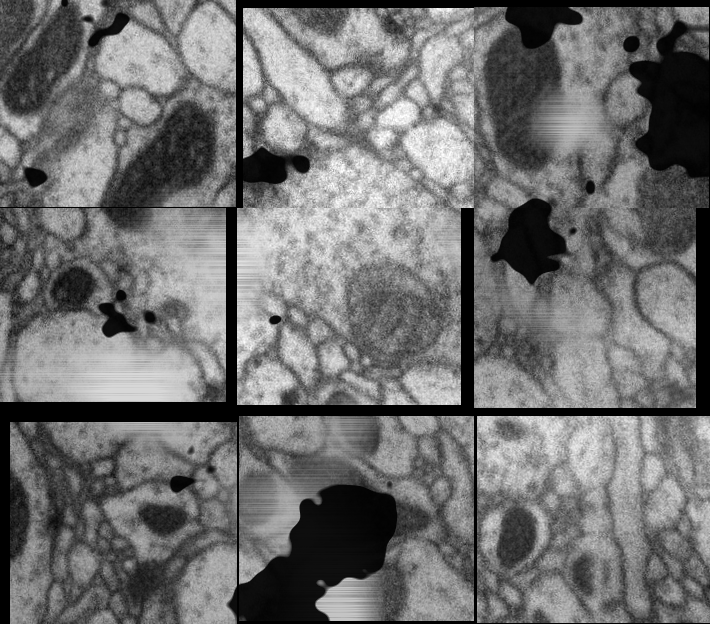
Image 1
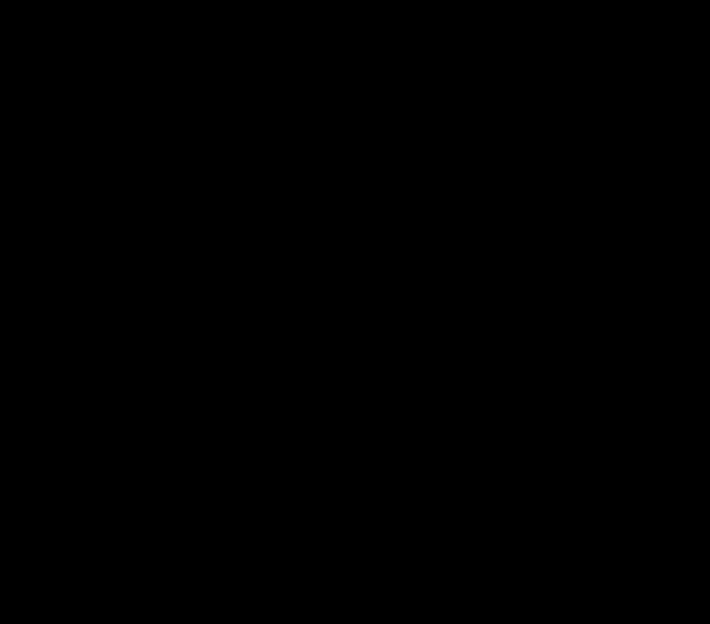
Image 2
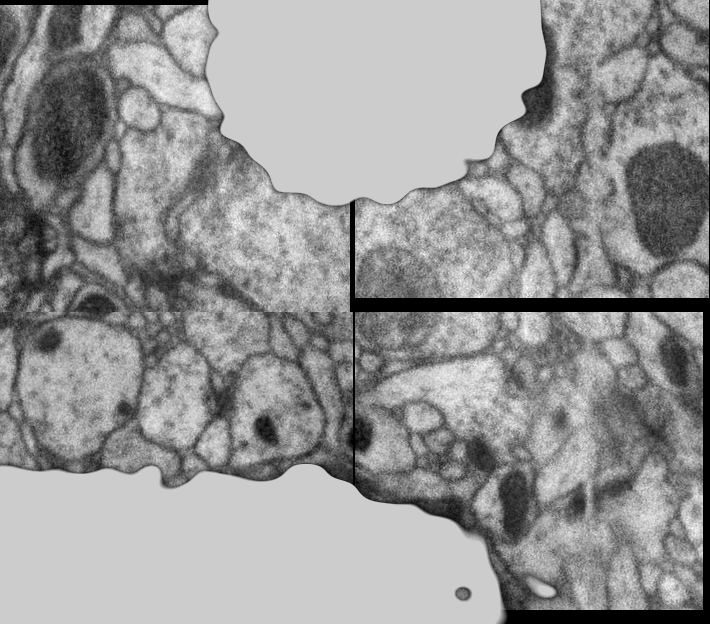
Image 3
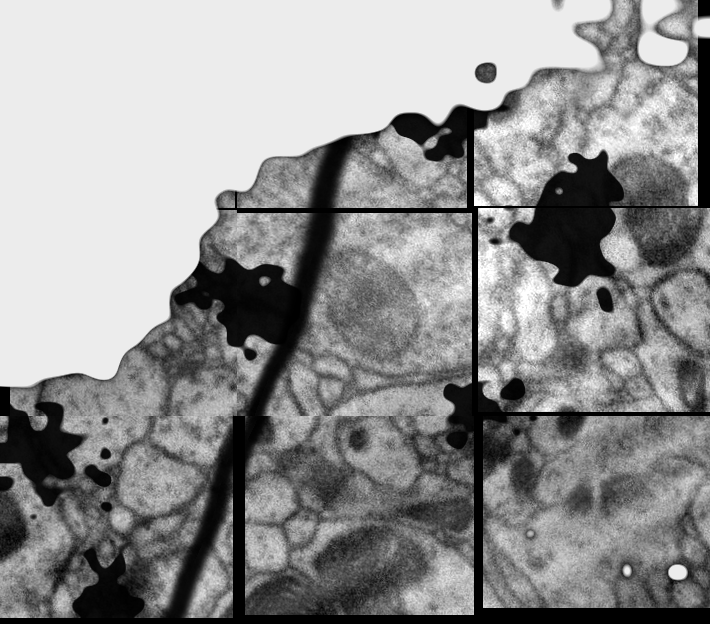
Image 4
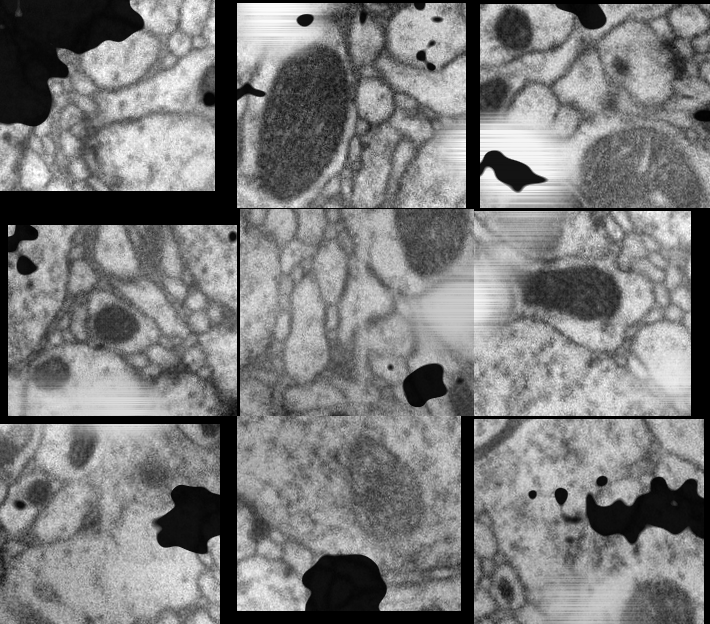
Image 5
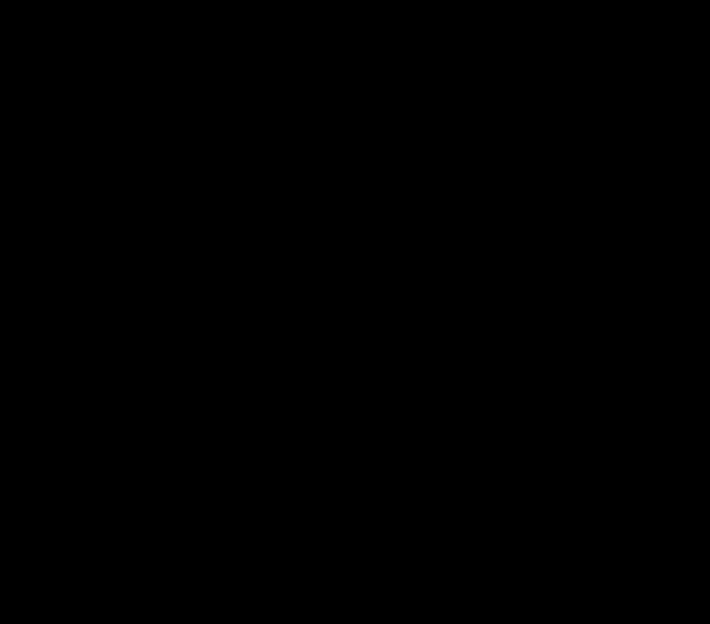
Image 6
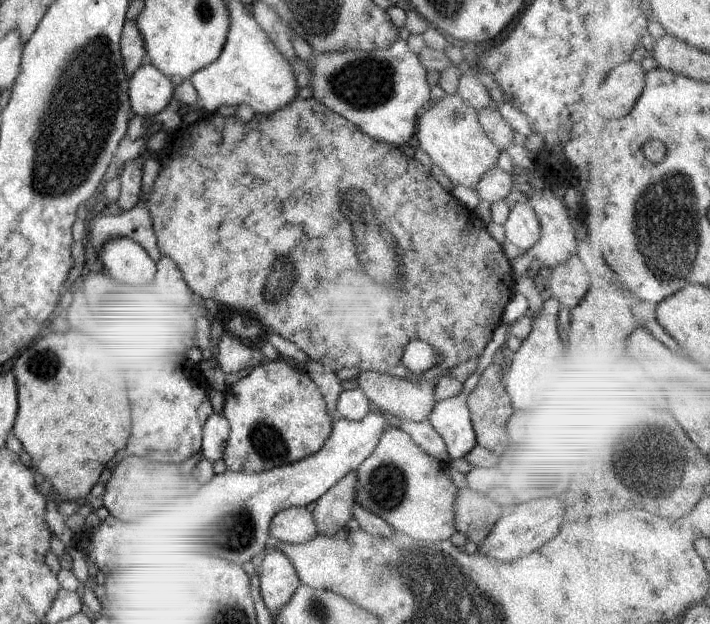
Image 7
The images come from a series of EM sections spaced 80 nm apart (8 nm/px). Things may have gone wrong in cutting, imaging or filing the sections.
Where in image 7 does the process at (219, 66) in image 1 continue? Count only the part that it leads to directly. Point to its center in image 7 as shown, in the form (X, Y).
(184, 32)

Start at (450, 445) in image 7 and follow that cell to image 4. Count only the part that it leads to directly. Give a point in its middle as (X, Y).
(431, 421)

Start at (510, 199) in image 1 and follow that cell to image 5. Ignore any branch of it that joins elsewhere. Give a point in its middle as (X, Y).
(312, 228)

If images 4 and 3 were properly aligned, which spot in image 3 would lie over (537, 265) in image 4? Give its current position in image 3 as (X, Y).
(545, 259)

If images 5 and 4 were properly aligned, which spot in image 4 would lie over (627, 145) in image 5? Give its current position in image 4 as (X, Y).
(373, 542)

